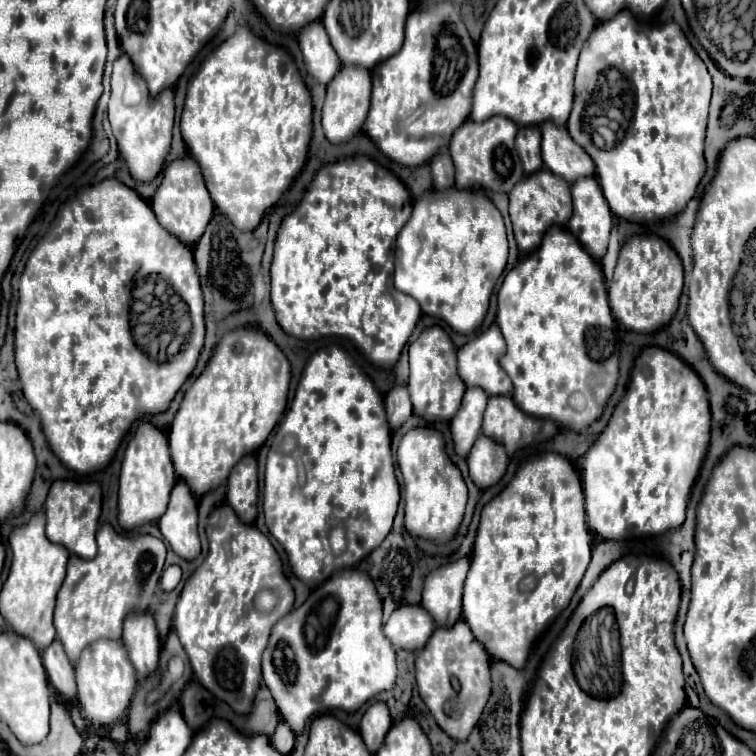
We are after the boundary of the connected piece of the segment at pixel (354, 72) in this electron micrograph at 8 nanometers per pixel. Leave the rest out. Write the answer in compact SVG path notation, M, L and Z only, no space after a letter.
M340 68L336 80L328 84L326 102L322 108L322 128L330 144L348 142L362 130L362 124L368 116L370 108L370 94L372 94L372 78L366 68Z

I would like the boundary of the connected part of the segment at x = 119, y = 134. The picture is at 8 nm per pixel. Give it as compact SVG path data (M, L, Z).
M122 54L114 62L108 120L112 126L112 134L118 142L120 156L124 158L132 178L140 182L152 182L160 174L164 160L170 152L172 124L174 124L174 92L164 90L156 100L150 100L146 82L136 74L128 56Z

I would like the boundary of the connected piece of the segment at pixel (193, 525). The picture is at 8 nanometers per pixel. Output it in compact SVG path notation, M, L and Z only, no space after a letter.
M182 480L172 490L168 512L158 520L158 528L170 548L184 560L194 560L200 554L196 498Z

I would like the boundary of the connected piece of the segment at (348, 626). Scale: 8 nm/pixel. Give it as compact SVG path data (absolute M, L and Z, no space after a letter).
M354 568L338 570L318 586L300 608L286 614L272 628L268 648L262 656L262 678L272 692L280 718L294 734L302 734L308 720L324 710L338 708L354 714L380 692L392 690L396 682L396 652L382 632L382 602L372 578Z

